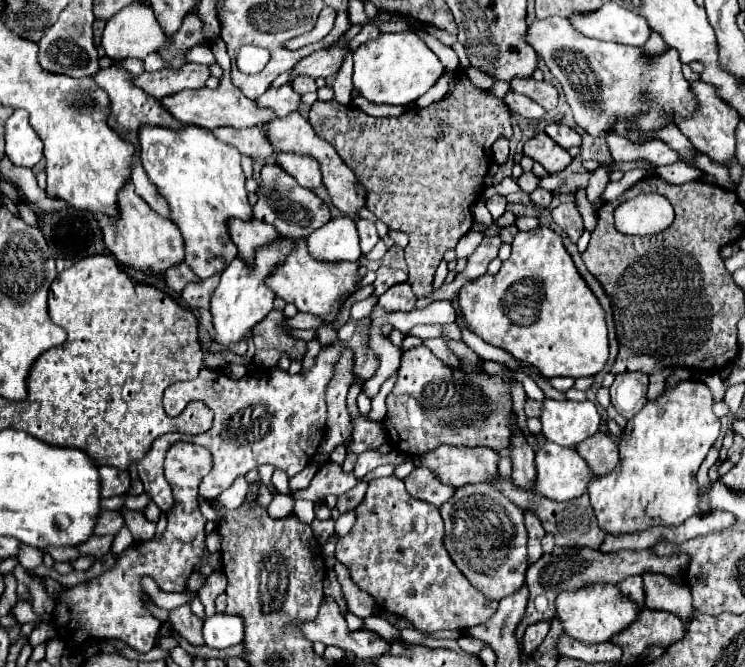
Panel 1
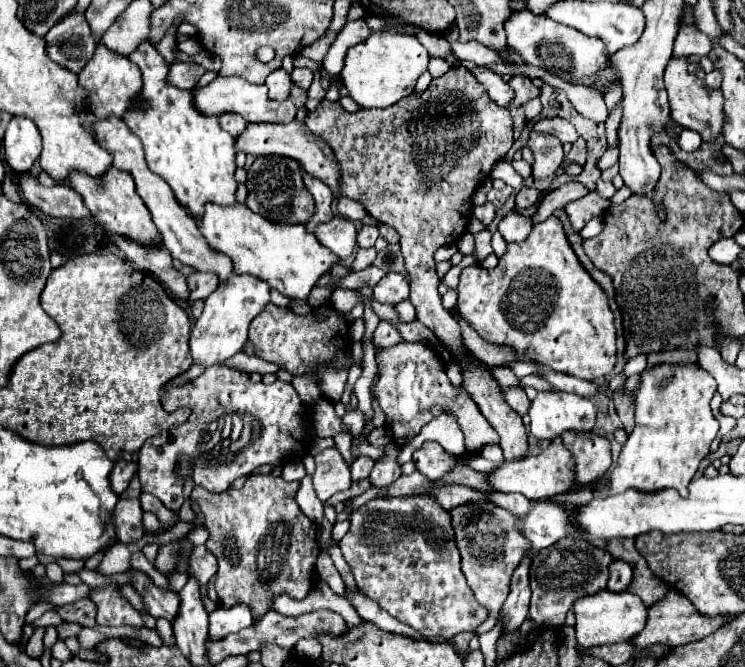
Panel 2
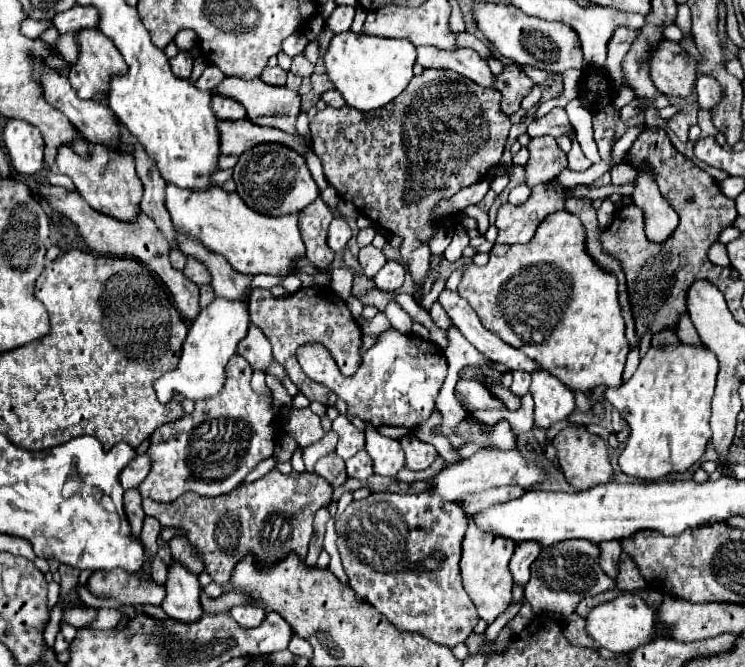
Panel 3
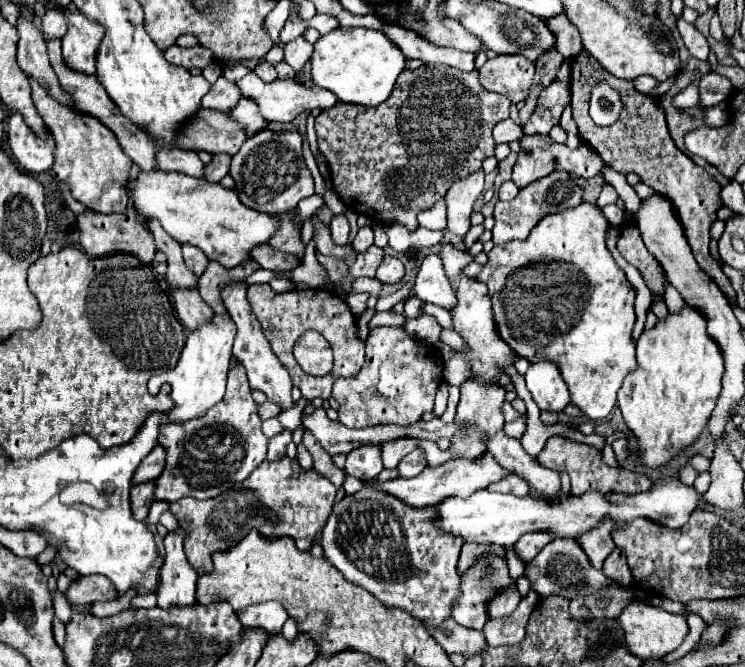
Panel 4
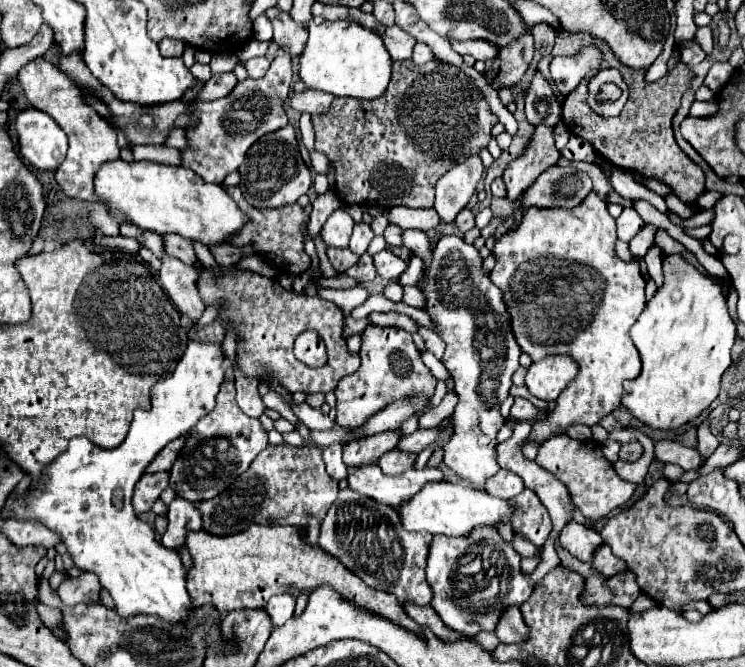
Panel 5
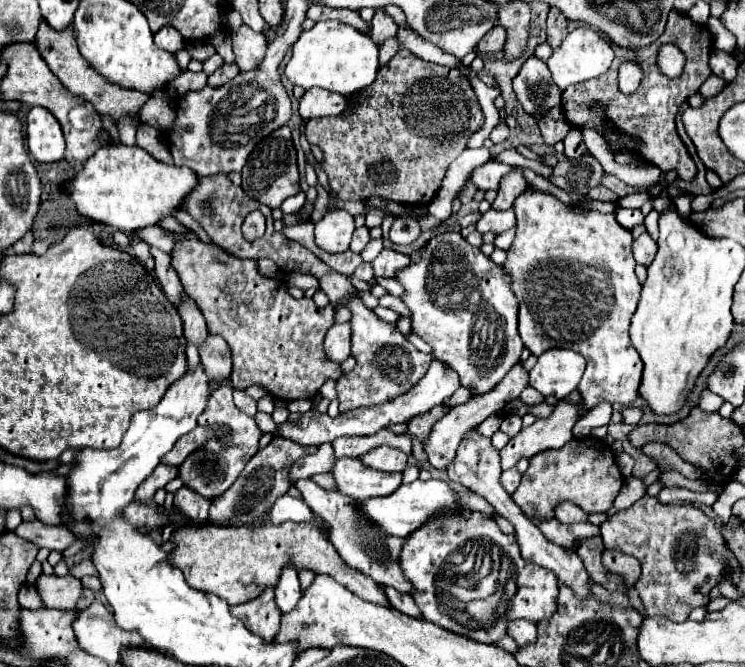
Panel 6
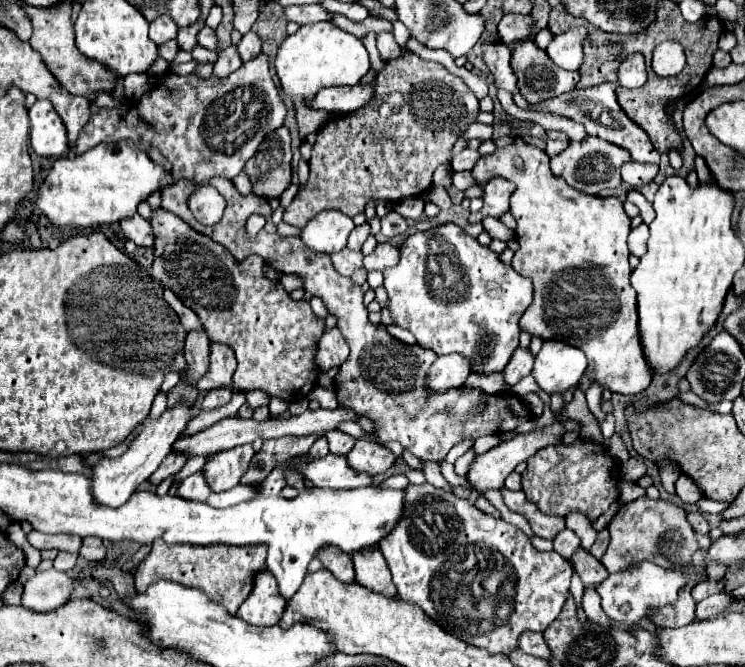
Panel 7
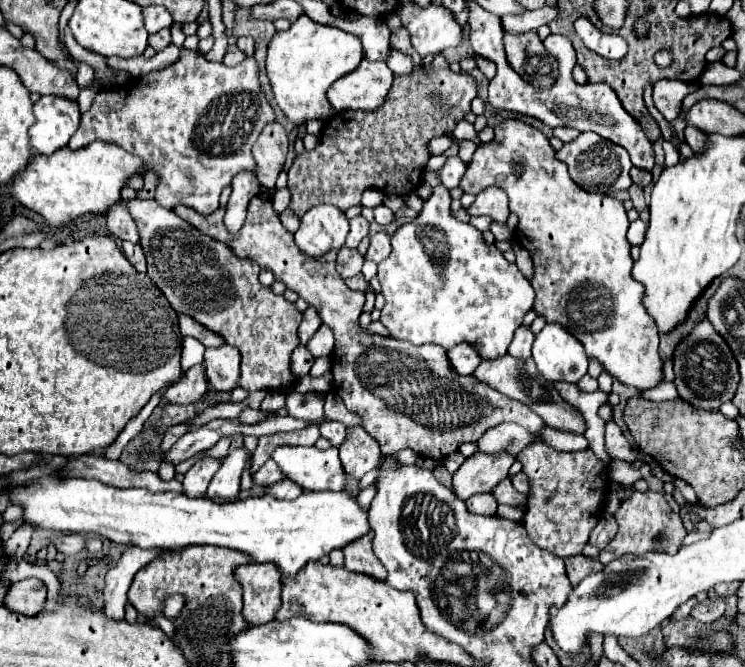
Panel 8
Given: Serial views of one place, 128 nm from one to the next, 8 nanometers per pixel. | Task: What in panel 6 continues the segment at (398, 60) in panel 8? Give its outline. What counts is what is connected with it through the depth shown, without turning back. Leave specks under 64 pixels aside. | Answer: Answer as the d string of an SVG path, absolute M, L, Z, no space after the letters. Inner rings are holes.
M378 8L376 14L374 14L374 18L372 18L372 40L374 40L376 44L380 44L380 42L384 42L386 38L394 36L396 32L398 32L398 26L396 26L396 22L392 20L392 16L390 16L388 12L384 12L382 8Z

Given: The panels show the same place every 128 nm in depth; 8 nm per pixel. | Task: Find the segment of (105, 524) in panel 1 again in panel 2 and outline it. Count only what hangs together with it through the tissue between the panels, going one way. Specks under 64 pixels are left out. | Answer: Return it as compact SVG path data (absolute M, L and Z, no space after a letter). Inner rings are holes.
M136 498L132 500L118 500L114 508L114 528L118 530L118 540L124 544L136 542L144 536L142 530L142 508Z

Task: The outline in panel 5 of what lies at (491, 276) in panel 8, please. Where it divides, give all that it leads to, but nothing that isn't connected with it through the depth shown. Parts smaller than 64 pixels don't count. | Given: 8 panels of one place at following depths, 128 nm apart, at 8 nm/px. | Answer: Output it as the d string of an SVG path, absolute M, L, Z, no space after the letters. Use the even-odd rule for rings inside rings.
M442 236L434 248L434 262L428 272L428 278L424 282L418 282L418 288L424 292L428 300L428 314L432 316L438 334L446 342L446 352L442 356L442 364L450 372L456 384L458 394L458 406L454 408L454 420L452 430L454 434L444 446L444 464L458 474L462 480L470 482L474 488L484 488L484 482L500 470L496 462L496 434L504 424L504 418L500 414L500 406L508 396L508 390L512 386L512 374L520 366L518 358L522 354L520 346L514 340L512 328L510 328L510 314L506 310L506 304L502 302L502 292L498 286L494 286L488 278L488 272L482 270L482 258L478 250L472 244L466 244L458 236Z

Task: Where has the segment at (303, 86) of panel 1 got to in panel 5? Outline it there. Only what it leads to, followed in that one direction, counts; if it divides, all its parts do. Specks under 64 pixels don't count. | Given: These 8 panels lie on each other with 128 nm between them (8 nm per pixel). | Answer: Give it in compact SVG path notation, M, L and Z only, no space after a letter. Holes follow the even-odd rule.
M270 8L266 16L272 20L272 26L274 26L274 42L278 46L286 46L292 58L298 58L298 54L302 54L306 46L308 32L300 26L294 26L294 20L290 18L290 14L280 12L278 8Z

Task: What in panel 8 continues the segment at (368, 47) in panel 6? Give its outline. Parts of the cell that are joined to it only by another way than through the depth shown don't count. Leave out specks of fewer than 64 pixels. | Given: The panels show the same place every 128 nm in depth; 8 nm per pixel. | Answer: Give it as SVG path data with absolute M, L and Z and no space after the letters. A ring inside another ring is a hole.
M304 14L290 26L290 30L278 32L272 38L268 46L266 72L278 106L284 110L284 114L292 124L298 124L316 118L316 110L318 110L318 120L334 114L332 106L326 100L326 90L338 78L356 70L362 58L364 58L364 48L354 34L348 34L334 26L322 26Z

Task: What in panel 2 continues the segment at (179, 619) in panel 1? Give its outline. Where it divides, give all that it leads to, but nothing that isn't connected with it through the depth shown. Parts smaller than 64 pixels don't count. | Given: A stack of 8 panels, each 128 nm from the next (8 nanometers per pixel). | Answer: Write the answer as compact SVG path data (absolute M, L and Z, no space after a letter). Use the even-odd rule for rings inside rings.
M132 569L128 573L133 577L134 588L144 596L148 614L174 622L174 614L178 614L178 594L156 588L154 582L138 570Z

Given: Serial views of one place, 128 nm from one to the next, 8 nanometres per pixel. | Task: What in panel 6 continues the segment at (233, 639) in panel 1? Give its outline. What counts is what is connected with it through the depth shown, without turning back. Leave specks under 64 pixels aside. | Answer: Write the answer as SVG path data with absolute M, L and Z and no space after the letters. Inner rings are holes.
M284 570L280 576L280 582L276 586L276 606L282 610L282 614L290 612L296 602L300 600L300 582L298 582L298 572L292 570Z

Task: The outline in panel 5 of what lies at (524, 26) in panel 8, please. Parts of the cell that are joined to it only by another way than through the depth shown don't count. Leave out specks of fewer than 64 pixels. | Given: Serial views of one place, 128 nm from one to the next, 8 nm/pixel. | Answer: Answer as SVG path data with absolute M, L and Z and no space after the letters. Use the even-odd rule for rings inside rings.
M470 40L470 42L450 42L452 50L466 56L474 56L476 60L492 60L498 54L498 48L486 40Z

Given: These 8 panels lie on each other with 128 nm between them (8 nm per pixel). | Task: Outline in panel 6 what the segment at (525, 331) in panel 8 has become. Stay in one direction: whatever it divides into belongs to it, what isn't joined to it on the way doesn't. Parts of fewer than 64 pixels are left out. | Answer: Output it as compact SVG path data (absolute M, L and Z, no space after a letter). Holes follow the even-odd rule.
M516 364L506 376L504 380L490 392L482 394L482 396L476 396L476 398L470 398L466 404L462 406L456 406L454 410L446 412L444 418L440 418L434 428L430 430L430 438L426 438L426 442L422 444L426 456L428 456L428 462L434 466L434 468L440 468L440 470L446 470L446 466L452 462L454 454L456 454L456 448L462 440L462 436L470 430L470 428L476 428L480 422L484 422L490 414L494 412L500 412L504 410L504 406L510 402L510 400L516 400L520 396L520 392L528 386L528 372L522 368L522 364Z

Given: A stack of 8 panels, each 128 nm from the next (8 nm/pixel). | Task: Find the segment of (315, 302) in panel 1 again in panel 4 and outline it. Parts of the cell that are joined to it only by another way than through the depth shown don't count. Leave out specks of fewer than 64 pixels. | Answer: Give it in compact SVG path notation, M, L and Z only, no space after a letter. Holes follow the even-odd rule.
M140 172L138 180L128 184L128 194L134 198L136 210L142 216L160 220L172 238L200 248L208 260L216 260L224 268L250 262L250 252L260 244L268 244L278 230L278 218L246 208L234 190L180 172ZM313 194L308 198L302 199L300 204L296 206L296 214L298 214L298 220L300 220L300 222L304 222L306 218L314 216L314 214L318 212L318 208L320 208L323 204L324 200L320 194Z

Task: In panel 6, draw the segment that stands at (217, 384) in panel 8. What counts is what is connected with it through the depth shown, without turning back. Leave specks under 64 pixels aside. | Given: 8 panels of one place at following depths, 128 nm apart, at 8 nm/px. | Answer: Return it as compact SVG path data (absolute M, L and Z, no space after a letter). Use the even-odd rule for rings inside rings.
M208 336L206 342L198 348L198 352L200 352L202 366L204 366L206 374L214 382L220 382L220 380L224 380L224 378L230 376L232 356L230 356L230 348L228 348L228 344L226 344L224 338Z

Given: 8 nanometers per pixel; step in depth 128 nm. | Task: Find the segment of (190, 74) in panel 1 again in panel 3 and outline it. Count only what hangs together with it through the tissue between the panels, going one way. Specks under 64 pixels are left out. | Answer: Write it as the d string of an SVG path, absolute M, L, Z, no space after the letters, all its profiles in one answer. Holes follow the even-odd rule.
M180 52L176 58L170 60L172 72L174 72L178 78L190 78L190 74L192 74L192 62L194 62L194 60L190 58L188 52Z

